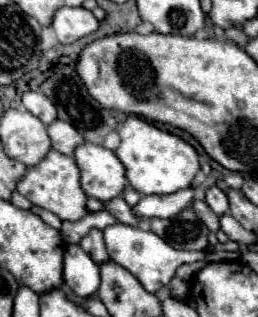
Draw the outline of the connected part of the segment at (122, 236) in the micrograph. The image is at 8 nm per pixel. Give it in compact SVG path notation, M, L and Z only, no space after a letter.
M112 224L104 230L104 242L106 242L106 250L110 254L110 260L122 268L126 268L142 286L146 292L160 292L164 290L170 280L174 278L176 270L182 264L192 264L198 260L206 260L206 262L222 262L222 260L236 260L240 258L238 252L184 252L184 250L176 250L172 246L168 246L160 236L156 236L154 232L144 232L140 228L134 226L126 226L126 224Z

